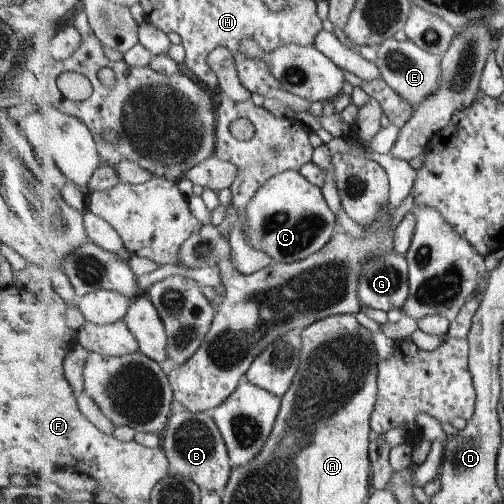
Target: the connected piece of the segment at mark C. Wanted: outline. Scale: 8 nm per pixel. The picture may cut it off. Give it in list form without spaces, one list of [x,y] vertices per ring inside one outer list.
[[[282,170],[272,180],[267,180],[265,186],[261,186],[253,200],[247,206],[247,226],[243,226],[243,234],[248,241],[249,246],[265,252],[267,256],[277,263],[297,263],[313,254],[320,252],[332,240],[339,231],[337,218],[333,210],[329,208],[327,200],[323,198],[321,188],[311,184],[300,171]]]

